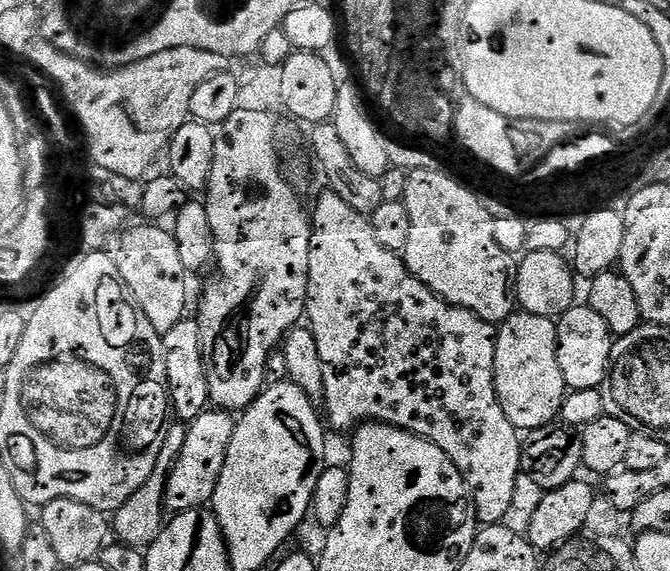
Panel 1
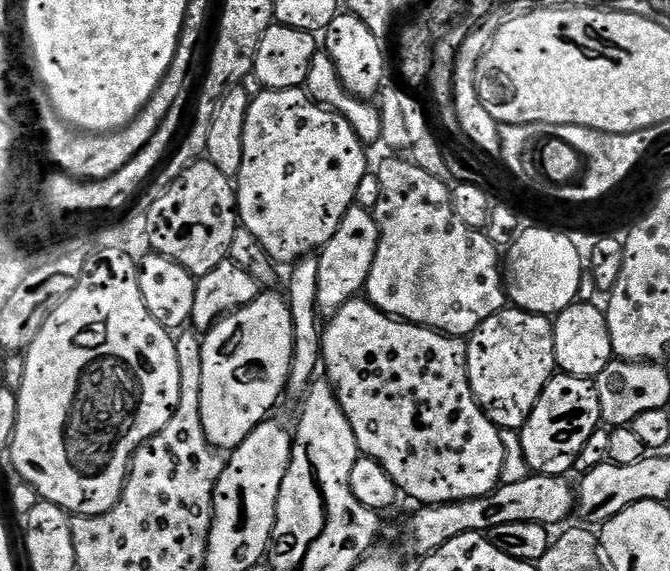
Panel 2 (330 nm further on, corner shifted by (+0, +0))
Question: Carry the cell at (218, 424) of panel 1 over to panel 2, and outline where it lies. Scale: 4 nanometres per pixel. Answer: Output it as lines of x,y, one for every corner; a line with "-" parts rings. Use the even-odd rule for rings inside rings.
261,294
254,302
242,306
237,312
232,312
229,316
222,317
209,332
203,333
202,339
204,341
204,345
202,346
202,402
200,403
200,409
202,410
202,430
206,434
206,438
217,450
231,450
239,446
242,442
246,442
248,435
263,420
267,420
273,415
272,407
279,402
280,395
285,395
288,387
288,375
290,374
290,366
294,358
294,322
288,309
287,299
283,295
268,296
268,294

